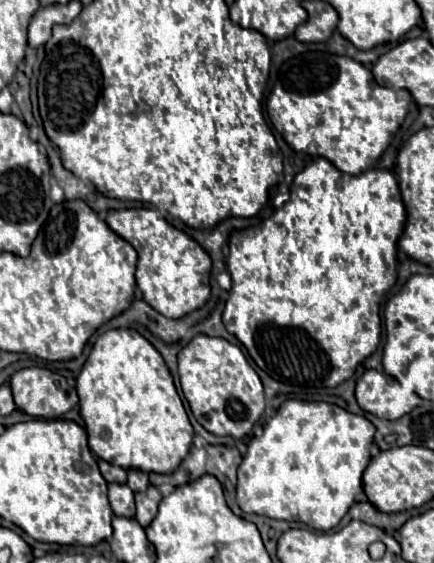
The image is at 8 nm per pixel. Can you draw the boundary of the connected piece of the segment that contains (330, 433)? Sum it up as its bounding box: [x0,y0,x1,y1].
[236,399,376,531]

